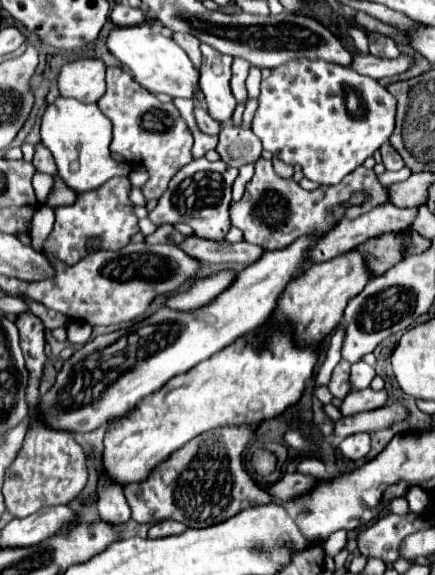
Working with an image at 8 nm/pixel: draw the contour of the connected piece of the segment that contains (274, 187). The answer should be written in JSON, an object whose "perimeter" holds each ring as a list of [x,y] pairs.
{"perimeter":[[[259,158],[255,162],[255,174],[247,184],[243,198],[237,204],[231,204],[231,224],[243,230],[243,236],[247,242],[259,244],[265,250],[283,250],[283,246],[287,248],[301,236],[327,232],[333,224],[333,216],[329,208],[337,204],[345,204],[347,198],[351,198],[351,194],[357,194],[359,190],[367,190],[367,194],[371,194],[371,202],[367,202],[367,206],[351,208],[345,218],[355,218],[357,212],[365,214],[375,206],[387,204],[385,186],[379,182],[377,174],[373,170],[367,170],[365,166],[359,166],[357,170],[347,174],[337,186],[319,186],[317,190],[309,192],[309,190],[303,190],[293,178],[279,178],[273,172],[271,160]]]}

